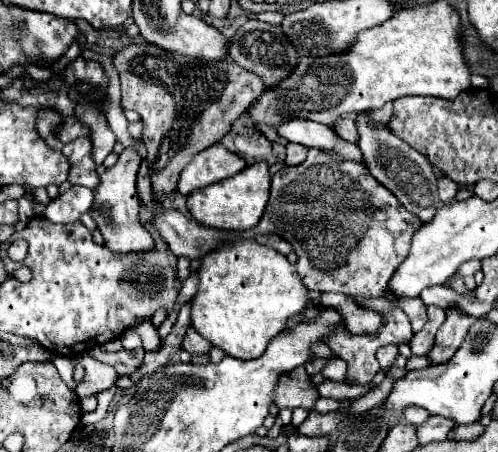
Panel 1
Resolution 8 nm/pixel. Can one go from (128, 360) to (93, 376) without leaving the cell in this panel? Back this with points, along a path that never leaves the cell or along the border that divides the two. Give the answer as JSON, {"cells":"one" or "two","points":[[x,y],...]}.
{"cells":"two","points":[[89,353],[98,361],[111,365],[119,374]]}

